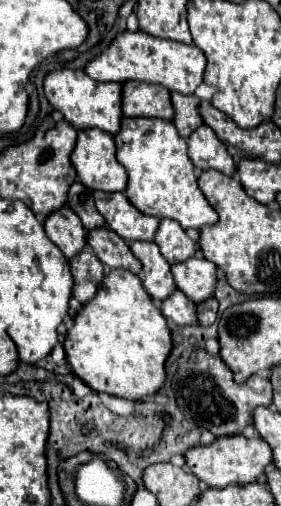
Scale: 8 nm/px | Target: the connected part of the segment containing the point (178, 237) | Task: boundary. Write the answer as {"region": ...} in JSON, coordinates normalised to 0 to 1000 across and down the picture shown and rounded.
{"region":[[[569,435],[548,478],[562,482],[569,502],[598,518],[662,514],[662,510],[690,506],[690,494],[698,494],[698,478],[683,478],[662,466],[662,458],[641,451],[641,443],[626,443],[626,435]]]}

